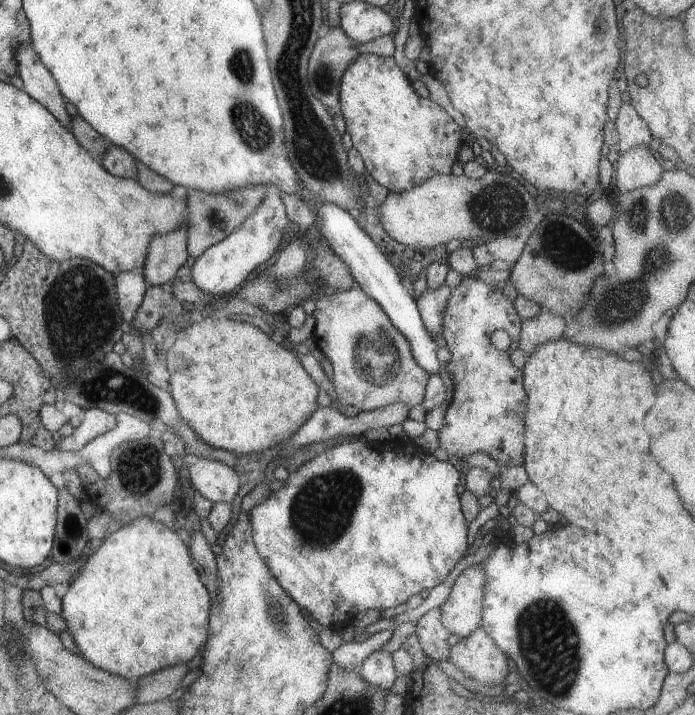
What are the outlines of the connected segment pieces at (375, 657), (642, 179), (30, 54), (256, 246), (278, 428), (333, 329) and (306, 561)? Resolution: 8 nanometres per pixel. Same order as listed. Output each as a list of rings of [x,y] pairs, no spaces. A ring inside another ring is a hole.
[[[382,650],[370,654],[357,671],[362,680],[385,691],[392,688],[398,676],[392,653]]]
[[[649,145],[637,146],[621,154],[614,169],[616,170],[616,188],[620,193],[653,187],[661,179],[664,172],[661,159],[650,151]]]
[[[22,43],[15,48],[19,76],[24,90],[46,107],[67,129],[71,130],[71,118],[66,111],[67,101],[57,87],[52,73],[41,63],[38,55],[31,49],[31,43]]]
[[[278,193],[263,198],[259,207],[232,234],[208,247],[203,255],[195,259],[191,268],[193,281],[201,291],[212,297],[232,293],[256,270],[277,257],[285,244],[283,232],[292,224],[293,221],[288,218],[285,204]]]
[[[205,317],[200,322],[193,322],[192,325],[184,328],[177,334],[174,344],[167,350],[165,358],[167,369],[170,374],[168,390],[171,392],[175,400],[176,408],[179,410],[180,416],[186,420],[189,427],[206,443],[211,444],[219,449],[232,451],[238,456],[242,454],[250,454],[250,452],[258,452],[273,448],[280,444],[284,444],[286,438],[294,434],[306,421],[314,414],[314,411],[319,408],[317,398],[321,390],[314,380],[308,375],[297,355],[286,348],[281,343],[272,340],[272,337],[264,333],[255,325],[243,322],[236,322],[233,318],[212,320],[210,317]]]
[[[354,286],[345,291],[324,293],[315,299],[315,305],[312,338],[332,364],[332,382],[338,402],[346,406],[356,406],[361,411],[371,411],[395,403],[405,404],[410,409],[421,404],[431,374],[416,362],[406,337],[397,330],[391,318],[371,296],[360,287]]]
[[[346,438],[346,441],[339,440],[339,443],[341,444],[316,455],[300,466],[289,476],[286,485],[281,490],[272,491],[268,500],[260,502],[249,512],[253,539],[260,558],[263,558],[275,579],[298,603],[298,606],[312,614],[322,626],[329,628],[340,626],[340,616],[354,618],[357,613],[370,610],[370,608],[376,608],[376,610],[396,608],[413,594],[418,594],[421,590],[430,591],[438,584],[447,582],[447,577],[456,563],[470,551],[468,549],[468,524],[461,507],[461,495],[456,492],[456,486],[462,476],[461,472],[449,461],[437,459],[433,454],[414,446],[411,441],[402,443],[391,439],[381,445],[376,445]]]

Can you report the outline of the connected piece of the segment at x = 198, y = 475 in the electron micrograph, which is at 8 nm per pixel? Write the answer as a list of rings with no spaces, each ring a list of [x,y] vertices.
[[[199,457],[189,467],[189,473],[196,492],[213,503],[232,504],[240,488],[236,471],[217,460]]]

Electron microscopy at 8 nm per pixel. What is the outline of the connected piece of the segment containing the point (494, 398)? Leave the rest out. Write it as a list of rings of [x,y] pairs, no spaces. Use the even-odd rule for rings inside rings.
[[[478,275],[462,277],[460,284],[452,288],[443,312],[443,336],[451,358],[445,368],[453,382],[453,399],[444,414],[444,424],[438,430],[440,447],[460,459],[474,453],[484,453],[497,462],[498,467],[513,467],[523,464],[525,453],[525,410],[527,392],[523,385],[523,370],[510,361],[510,353],[519,346],[523,320],[516,312],[514,302],[504,295],[500,287],[491,287]],[[496,330],[508,332],[511,343],[507,350],[499,350],[490,341]]]

